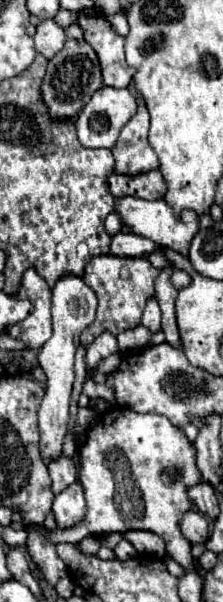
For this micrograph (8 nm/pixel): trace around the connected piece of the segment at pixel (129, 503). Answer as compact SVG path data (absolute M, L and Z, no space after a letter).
M119 407L111 411L111 419L99 419L95 421L83 435L79 445L81 455L81 469L79 469L79 481L85 489L85 501L87 501L87 515L85 519L71 527L71 529L55 529L54 531L43 528L43 535L51 543L79 543L83 537L93 533L127 533L127 531L151 531L163 537L167 557L177 561L187 571L197 571L201 577L205 577L205 569L201 569L199 559L191 553L191 543L183 537L179 523L183 515L191 509L191 499L187 497L187 489L191 485L197 485L201 481L201 473L195 465L195 449L191 449L189 437L167 417L163 415L139 415L127 407Z

